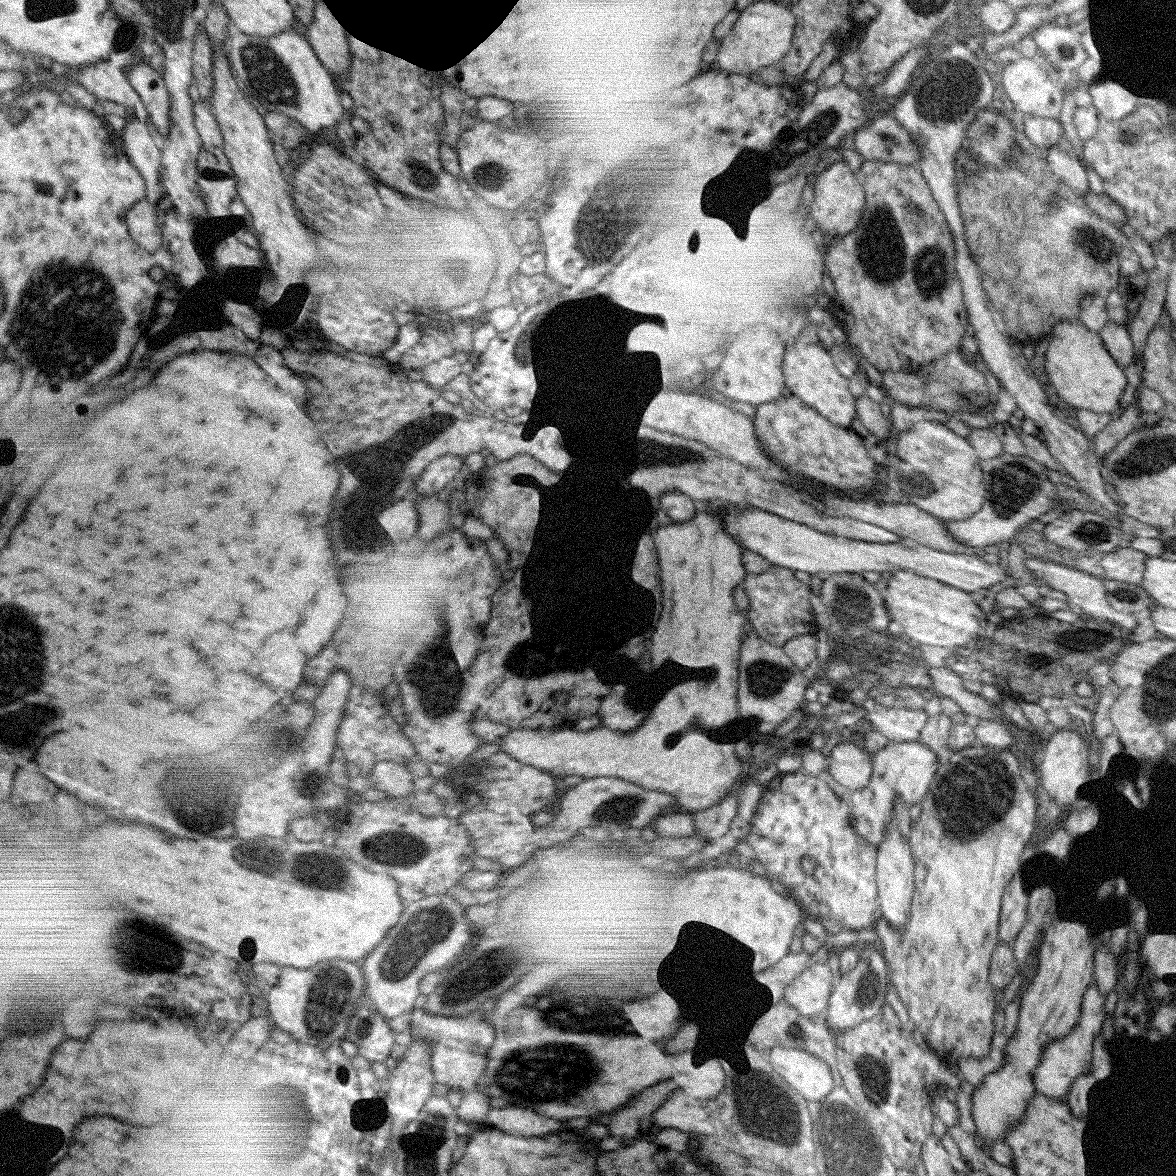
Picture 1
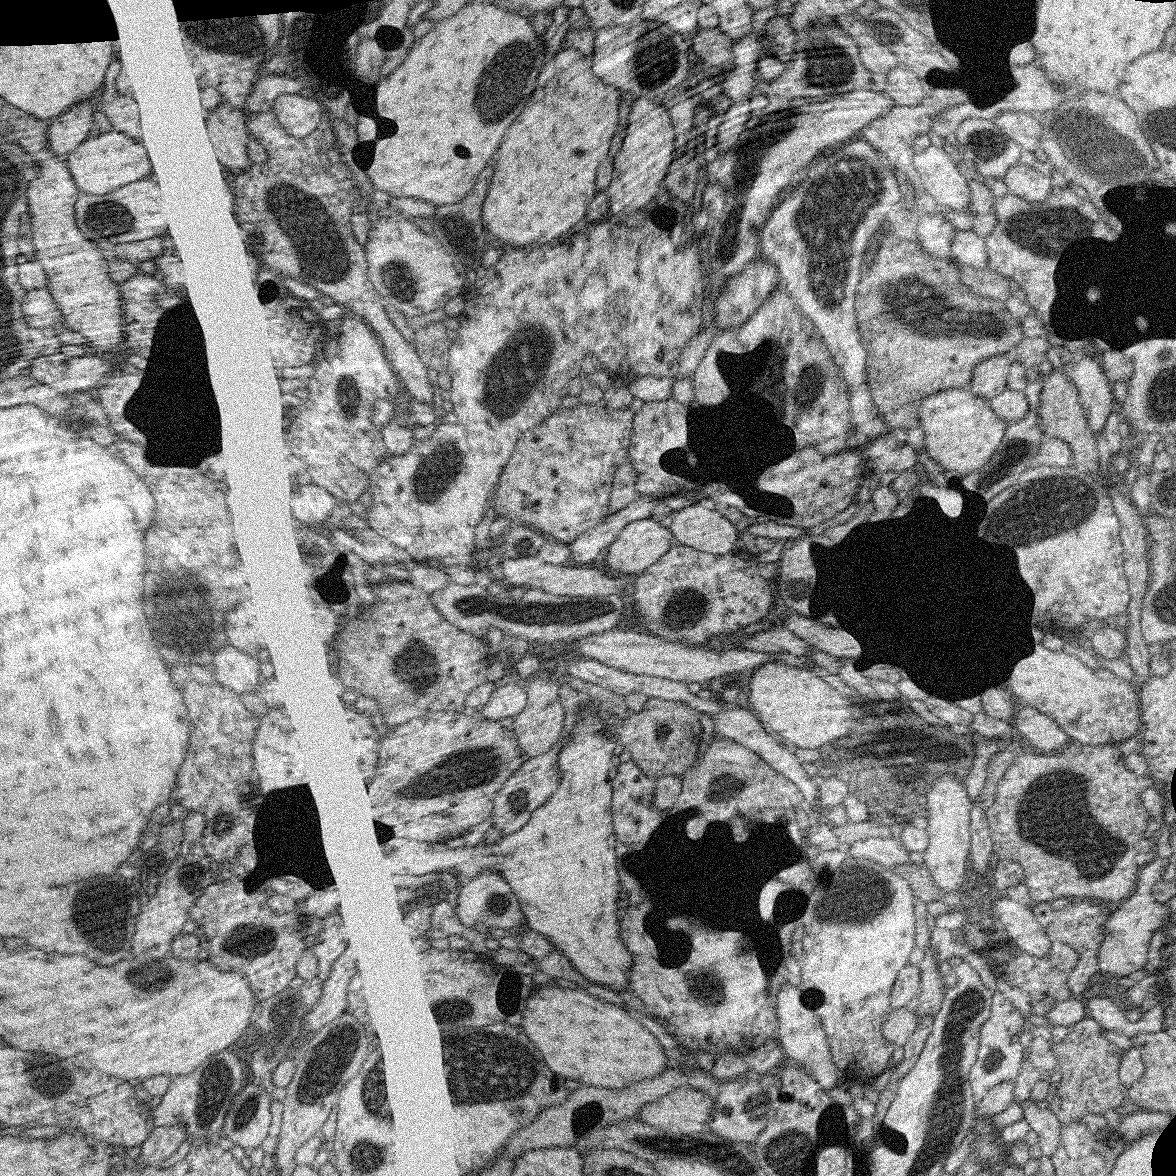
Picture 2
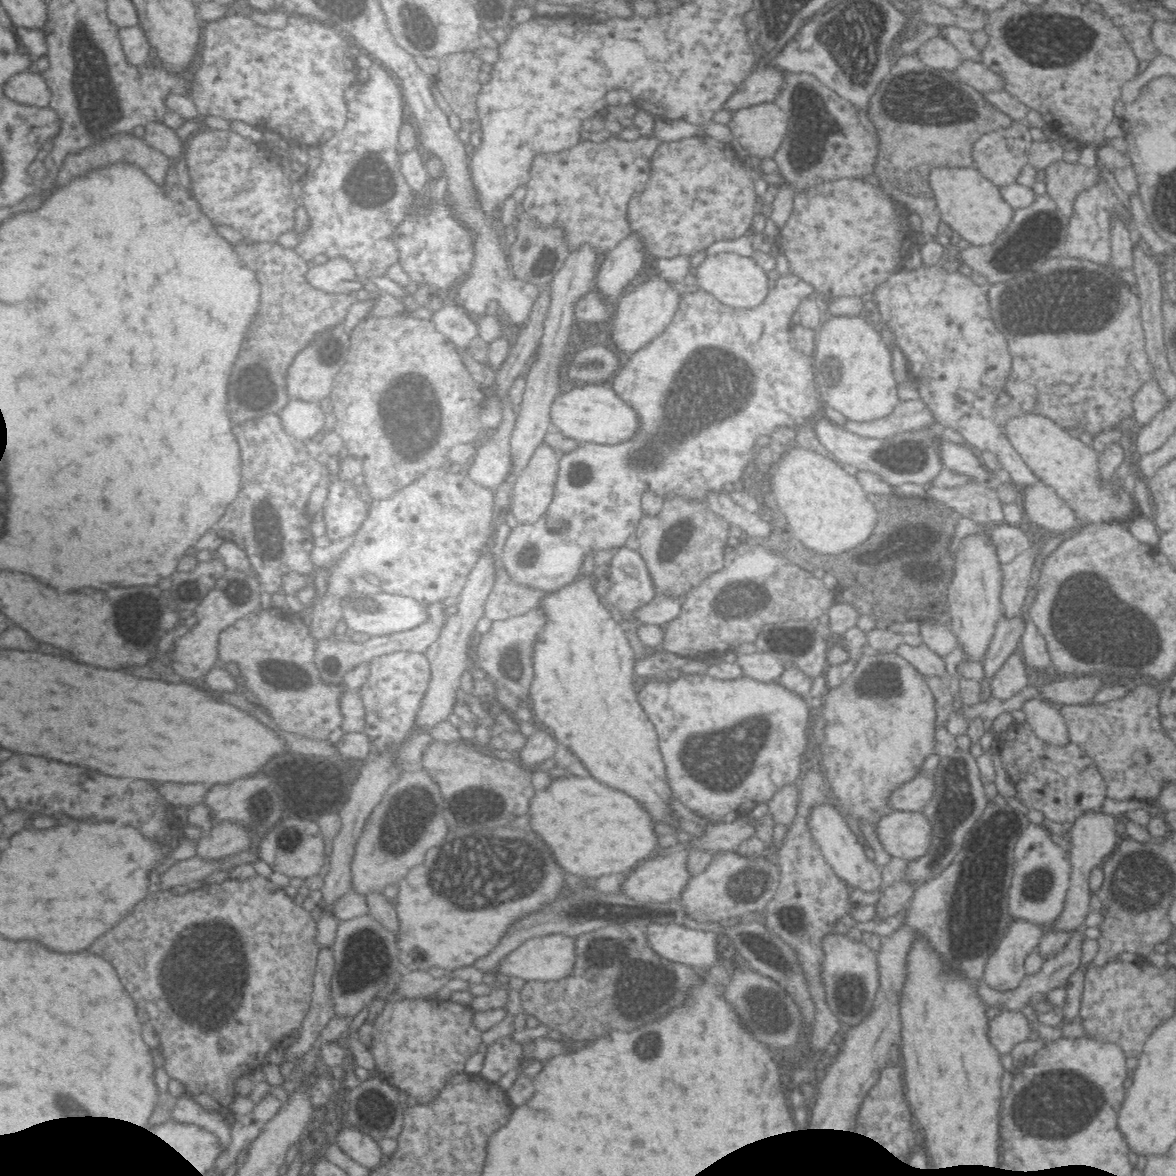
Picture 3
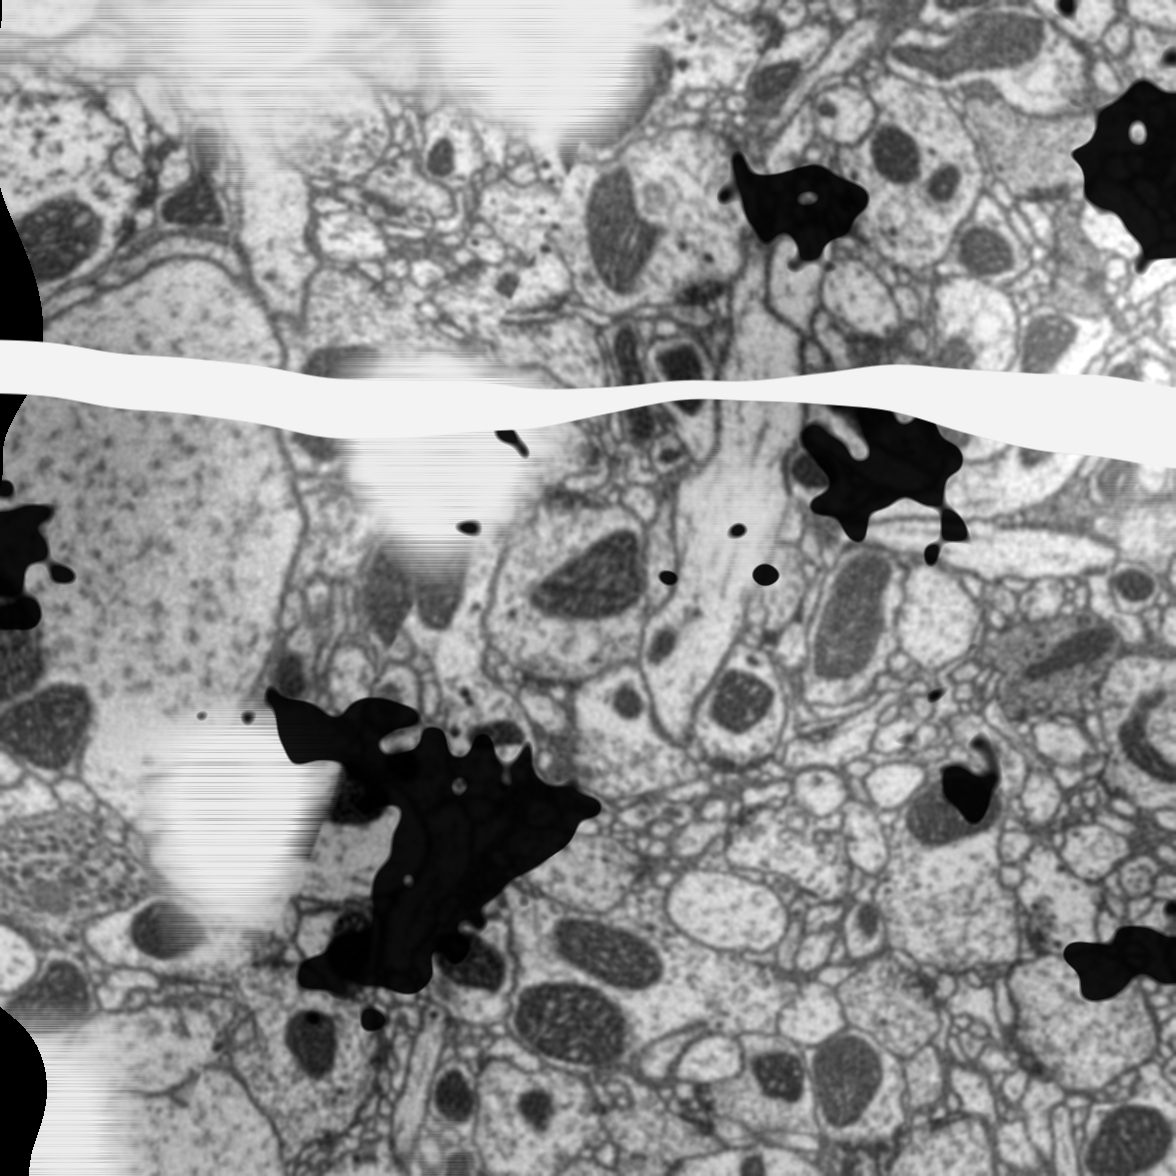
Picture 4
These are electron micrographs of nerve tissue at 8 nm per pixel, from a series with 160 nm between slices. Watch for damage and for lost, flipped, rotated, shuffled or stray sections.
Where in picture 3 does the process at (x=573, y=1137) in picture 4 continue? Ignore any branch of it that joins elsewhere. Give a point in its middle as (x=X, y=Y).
(x=420, y=1044)

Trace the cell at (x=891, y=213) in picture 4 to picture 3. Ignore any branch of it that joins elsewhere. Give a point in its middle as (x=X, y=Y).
(x=826, y=141)

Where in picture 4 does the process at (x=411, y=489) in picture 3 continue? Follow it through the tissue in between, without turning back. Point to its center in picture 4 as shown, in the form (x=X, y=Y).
(x=573, y=588)

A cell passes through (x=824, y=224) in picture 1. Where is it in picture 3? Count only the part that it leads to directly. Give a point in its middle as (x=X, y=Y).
(x=761, y=129)

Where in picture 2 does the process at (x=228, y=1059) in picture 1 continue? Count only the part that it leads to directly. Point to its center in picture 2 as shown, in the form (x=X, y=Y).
(x=162, y=1143)

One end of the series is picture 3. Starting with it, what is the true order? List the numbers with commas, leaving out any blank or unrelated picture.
3, 2, 1, 4

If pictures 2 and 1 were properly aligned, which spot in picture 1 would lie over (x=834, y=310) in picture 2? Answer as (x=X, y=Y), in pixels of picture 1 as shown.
(x=930, y=174)

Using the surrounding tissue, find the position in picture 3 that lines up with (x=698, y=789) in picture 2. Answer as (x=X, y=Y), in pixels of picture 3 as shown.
(x=727, y=600)

